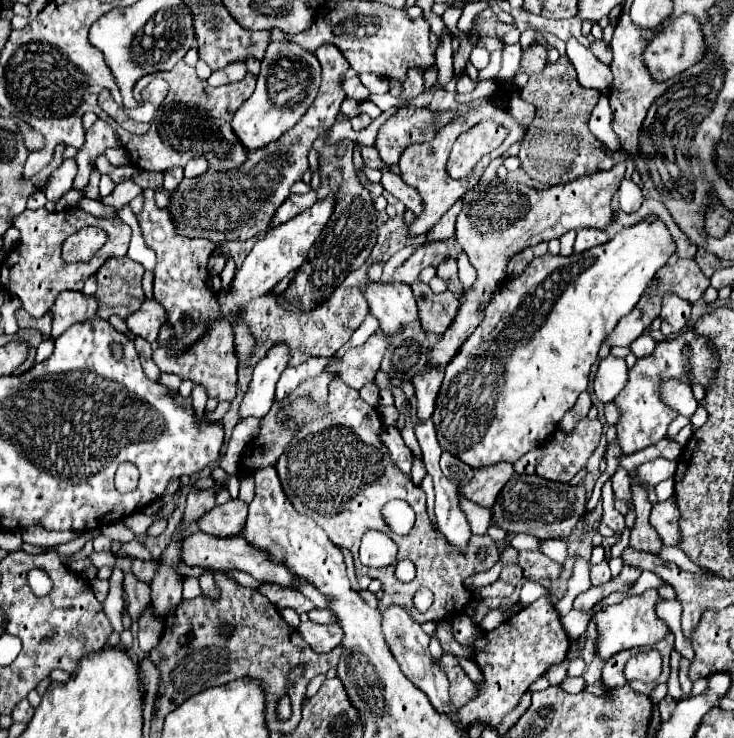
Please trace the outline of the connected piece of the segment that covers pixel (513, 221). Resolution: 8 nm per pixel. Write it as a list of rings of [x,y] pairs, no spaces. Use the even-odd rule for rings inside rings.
[[[625,162],[615,164],[611,170],[603,170],[603,172],[595,172],[595,174],[587,174],[585,178],[577,178],[573,182],[567,182],[565,186],[551,186],[547,190],[537,190],[537,188],[529,188],[517,182],[509,182],[509,180],[491,180],[489,184],[479,184],[473,190],[467,190],[467,194],[463,196],[463,210],[457,218],[457,242],[459,246],[467,252],[473,268],[477,270],[477,280],[471,288],[465,288],[459,300],[459,310],[455,320],[451,322],[451,326],[445,330],[445,334],[441,336],[441,340],[431,348],[431,356],[429,356],[429,364],[435,366],[447,366],[447,362],[457,354],[459,346],[465,342],[465,338],[475,330],[475,326],[481,322],[481,312],[485,302],[489,300],[489,294],[493,290],[497,290],[499,282],[503,282],[505,278],[505,268],[511,256],[519,254],[523,248],[527,246],[535,246],[539,242],[547,242],[551,238],[561,238],[565,232],[569,230],[581,230],[581,228],[599,228],[605,230],[609,224],[615,222],[615,208],[611,204],[613,194],[619,190],[619,184],[623,180],[625,174]]]

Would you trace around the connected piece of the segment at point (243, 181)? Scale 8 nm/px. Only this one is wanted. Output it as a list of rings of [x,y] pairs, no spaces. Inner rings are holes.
[[[325,44],[317,48],[315,56],[319,58],[323,68],[323,82],[317,98],[301,116],[297,126],[293,126],[293,130],[287,130],[277,142],[251,152],[247,162],[237,170],[207,170],[199,178],[183,178],[179,188],[171,192],[169,210],[179,234],[187,238],[207,238],[211,242],[243,242],[271,228],[273,214],[289,198],[293,184],[301,180],[303,174],[309,170],[308,156],[313,143],[321,132],[335,124],[335,116],[345,98],[341,82],[343,74],[349,68],[349,62],[345,62],[341,50],[337,50],[337,46]]]

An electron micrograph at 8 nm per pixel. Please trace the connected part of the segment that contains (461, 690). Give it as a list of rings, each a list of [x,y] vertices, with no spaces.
[[[441,666],[441,670],[447,674],[447,680],[451,684],[449,688],[449,698],[451,698],[451,708],[459,710],[463,704],[467,704],[475,696],[475,686],[469,680],[469,676],[463,672],[461,666]]]

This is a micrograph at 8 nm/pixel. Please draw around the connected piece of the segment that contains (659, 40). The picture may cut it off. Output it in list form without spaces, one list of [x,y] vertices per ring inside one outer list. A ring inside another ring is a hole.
[[[683,14],[681,18],[673,20],[671,24],[663,26],[657,30],[655,38],[647,44],[645,50],[645,64],[651,70],[651,74],[657,80],[667,80],[687,68],[691,68],[695,62],[699,62],[705,54],[705,44],[703,44],[703,34],[699,28],[699,22],[691,14]]]

